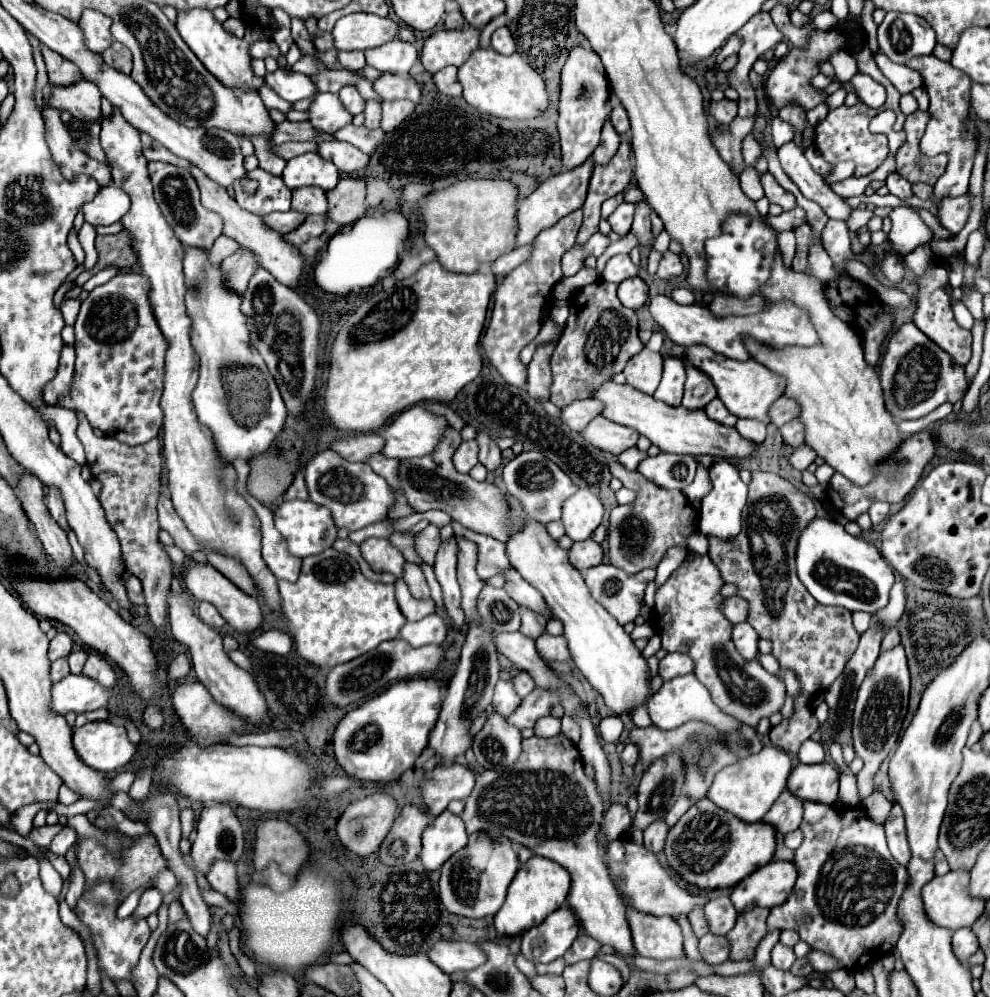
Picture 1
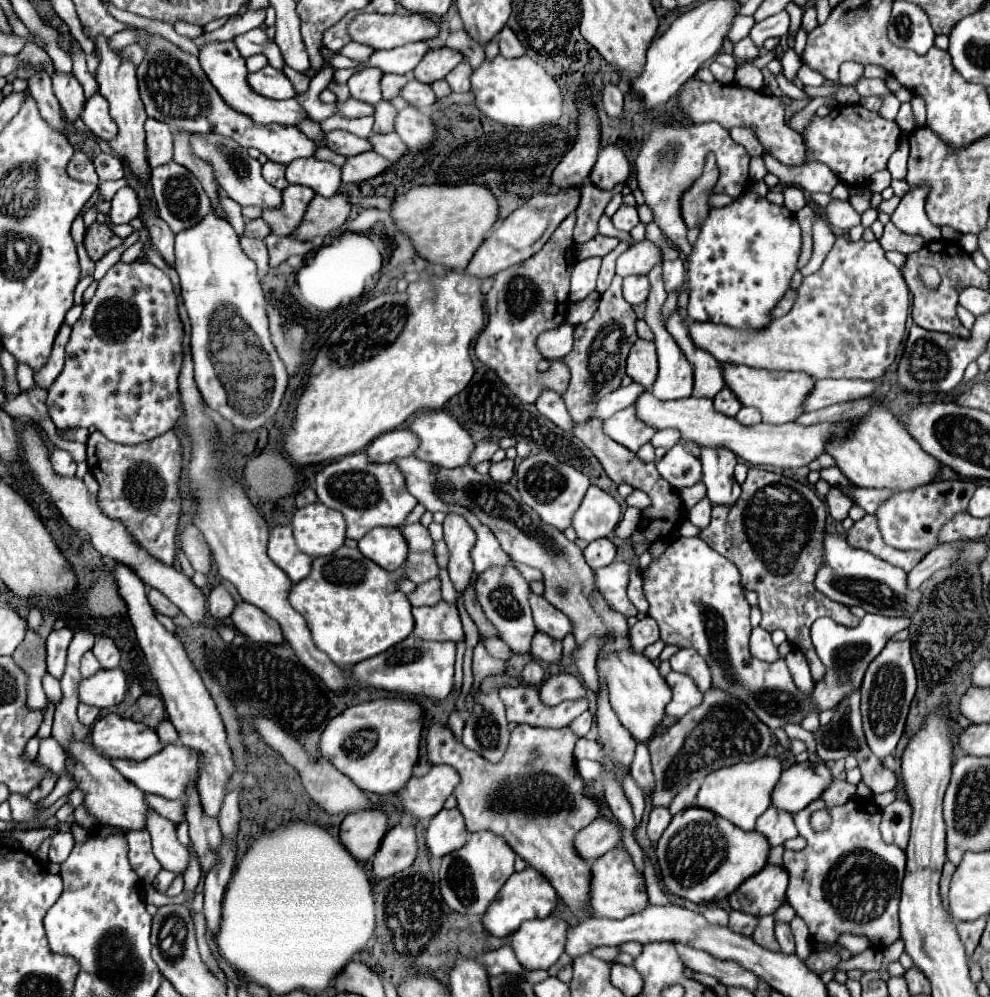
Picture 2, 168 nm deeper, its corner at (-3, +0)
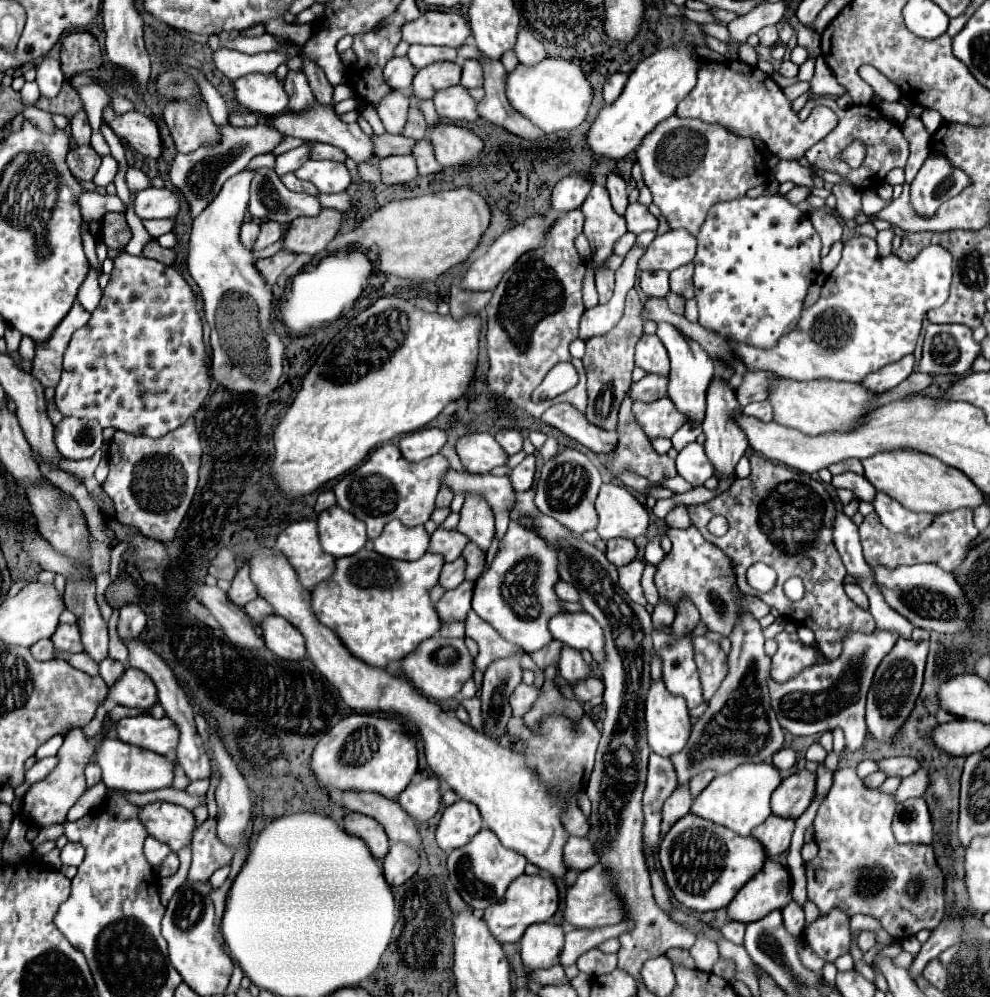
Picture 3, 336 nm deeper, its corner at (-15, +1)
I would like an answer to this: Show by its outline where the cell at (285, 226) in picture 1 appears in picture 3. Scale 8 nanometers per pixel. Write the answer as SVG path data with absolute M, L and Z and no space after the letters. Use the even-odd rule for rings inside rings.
M249 221L249 223L241 225L241 243L245 247L251 249L257 237L259 237L259 223L257 221Z

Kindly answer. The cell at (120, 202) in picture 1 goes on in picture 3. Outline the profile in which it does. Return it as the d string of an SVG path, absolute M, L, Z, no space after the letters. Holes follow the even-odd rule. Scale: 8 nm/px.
M143 189L135 195L135 213L141 219L169 219L179 211L179 199L169 189Z

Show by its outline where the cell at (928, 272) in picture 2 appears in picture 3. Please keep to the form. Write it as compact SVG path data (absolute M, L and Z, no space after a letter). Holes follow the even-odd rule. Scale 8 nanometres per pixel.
M857 235L845 243L843 257L839 265L827 277L819 301L809 309L803 309L803 315L797 327L783 335L779 343L771 349L749 347L745 343L729 341L735 347L735 355L743 359L743 367L747 371L771 371L779 377L797 379L797 381L811 381L811 379L835 379L835 381L851 381L859 383L865 379L867 373L879 371L881 367L903 359L915 351L917 337L921 333L923 315L937 305L943 305L949 297L949 283L951 283L951 253L941 245L925 247L913 261L905 263L895 253L887 257L879 257L875 239Z

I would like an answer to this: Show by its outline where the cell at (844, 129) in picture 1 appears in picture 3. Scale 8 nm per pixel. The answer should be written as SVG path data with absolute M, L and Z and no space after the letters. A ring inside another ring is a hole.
M813 97L811 101L805 103L805 107L799 111L799 119L807 119L807 115L811 113L811 109L815 105L827 105L835 111L835 115L839 117L839 125L827 135L823 137L819 143L815 143L809 151L807 151L807 159L811 165L819 167L819 169L825 169L825 171L833 171L833 173L839 173L847 179L851 179L857 187L863 187L863 189L875 189L879 187L883 181L885 181L885 175L895 169L895 167L905 167L907 163L907 157L909 157L909 145L901 133L901 125L893 123L893 121L887 121L879 107L875 105L851 105L847 109L839 109L835 99L833 97ZM855 139L863 139L863 145L867 147L867 157L865 161L861 163L861 167L857 169L851 169L847 167L847 163L839 161L839 153L849 145L853 143Z

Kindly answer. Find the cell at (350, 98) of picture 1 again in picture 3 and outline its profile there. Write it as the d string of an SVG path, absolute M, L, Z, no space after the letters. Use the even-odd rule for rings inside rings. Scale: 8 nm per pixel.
M393 57L387 61L387 65L383 69L383 81L393 91L403 91L411 85L415 73L417 71L413 71L413 65L405 57Z

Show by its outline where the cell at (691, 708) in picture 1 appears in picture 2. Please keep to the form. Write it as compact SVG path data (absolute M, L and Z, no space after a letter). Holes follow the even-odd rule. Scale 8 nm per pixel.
M669 672L665 676L665 682L669 684L669 688L673 692L673 700L667 706L667 716L681 718L691 708L695 708L695 704L699 704L699 700L703 698L703 694L699 692L699 688L695 688L695 682L687 674Z

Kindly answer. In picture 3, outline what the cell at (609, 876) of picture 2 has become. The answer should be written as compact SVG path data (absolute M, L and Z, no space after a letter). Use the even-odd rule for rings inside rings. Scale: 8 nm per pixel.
M597 863L581 871L577 881L567 889L565 921L573 927L603 927L623 921L619 899L615 899L615 891L611 891L611 883L603 875L607 871Z

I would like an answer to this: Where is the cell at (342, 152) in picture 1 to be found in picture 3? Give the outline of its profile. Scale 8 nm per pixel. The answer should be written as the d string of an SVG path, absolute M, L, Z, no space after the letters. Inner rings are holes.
M393 155L393 157L381 159L379 171L381 171L381 181L385 185L407 183L417 177L417 165L411 155Z

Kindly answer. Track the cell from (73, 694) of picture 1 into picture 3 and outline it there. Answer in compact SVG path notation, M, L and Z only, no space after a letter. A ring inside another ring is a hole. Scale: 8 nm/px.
M127 667L123 675L117 679L117 683L109 687L107 697L123 707L147 709L157 701L157 689L147 673L135 667Z

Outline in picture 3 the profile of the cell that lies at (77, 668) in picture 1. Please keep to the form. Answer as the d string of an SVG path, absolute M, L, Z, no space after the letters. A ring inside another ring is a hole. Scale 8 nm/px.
M107 657L107 659L103 659L99 663L99 675L105 679L107 685L113 685L119 679L119 675L121 675L123 669L125 669L125 665L119 663L119 661L115 661L115 659L111 659L111 657Z

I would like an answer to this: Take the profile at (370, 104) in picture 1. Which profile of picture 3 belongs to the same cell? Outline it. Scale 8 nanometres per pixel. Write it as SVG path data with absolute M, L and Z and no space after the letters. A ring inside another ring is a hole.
M411 107L409 117L407 117L407 123L405 123L401 135L411 137L411 139L423 139L423 137L425 137L425 129L427 129L427 123L425 123L425 119L423 119L421 109Z

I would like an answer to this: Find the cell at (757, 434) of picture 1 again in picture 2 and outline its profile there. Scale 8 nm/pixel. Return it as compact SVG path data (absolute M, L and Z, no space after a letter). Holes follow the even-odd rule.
M743 406L737 416L735 416L741 424L747 424L747 426L753 426L753 424L759 424L761 422L761 414L757 408L749 408L749 406Z

